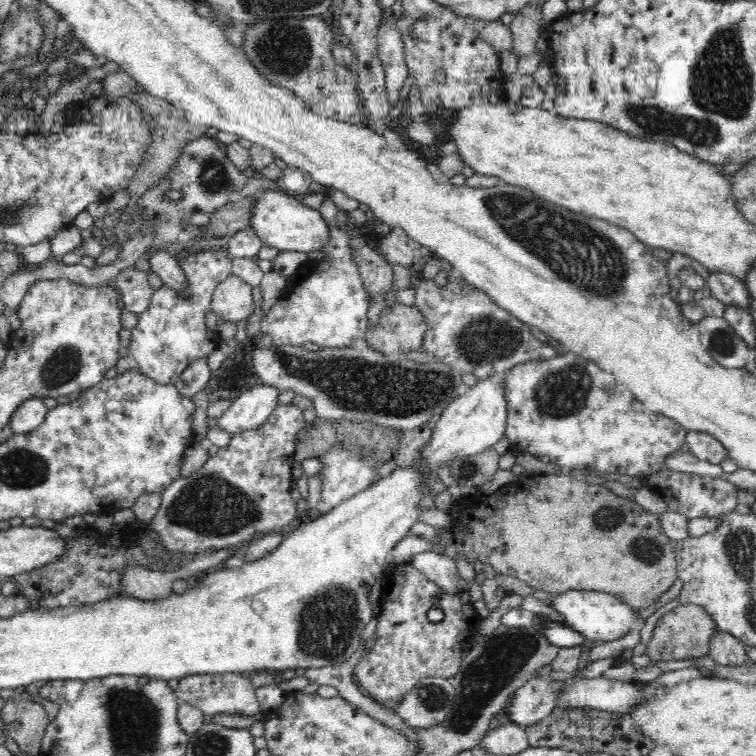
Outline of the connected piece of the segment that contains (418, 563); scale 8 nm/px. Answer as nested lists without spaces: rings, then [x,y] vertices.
[[[425,551],[414,555],[410,561],[411,566],[420,569],[444,595],[456,595],[469,601],[468,581],[465,581],[457,571],[457,564],[448,557]]]

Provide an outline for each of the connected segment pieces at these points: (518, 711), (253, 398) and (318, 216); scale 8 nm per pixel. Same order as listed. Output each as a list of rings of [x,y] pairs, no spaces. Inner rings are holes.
[[[530,679],[527,683],[514,691],[510,701],[509,719],[520,728],[526,730],[540,720],[544,720],[554,709],[554,700],[558,696],[558,688],[562,681],[551,682],[545,679]]]
[[[268,385],[242,392],[218,418],[217,427],[231,437],[258,429],[272,415],[278,394],[276,388]]]
[[[268,189],[261,197],[257,197],[256,206],[251,226],[256,229],[267,246],[278,248],[280,251],[308,253],[324,251],[331,243],[331,221],[327,220],[319,209],[310,208],[300,198],[291,197],[280,190]]]

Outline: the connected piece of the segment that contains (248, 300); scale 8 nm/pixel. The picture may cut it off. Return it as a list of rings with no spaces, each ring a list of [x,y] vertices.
[[[230,275],[215,286],[210,309],[228,322],[244,320],[252,312],[252,288],[248,281]]]

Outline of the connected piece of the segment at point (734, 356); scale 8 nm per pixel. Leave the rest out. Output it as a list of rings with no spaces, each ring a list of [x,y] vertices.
[[[704,317],[697,322],[700,331],[700,340],[702,347],[710,353],[712,359],[720,364],[723,368],[745,368],[750,354],[746,343],[740,339],[736,332],[732,330],[732,325],[724,317]]]

